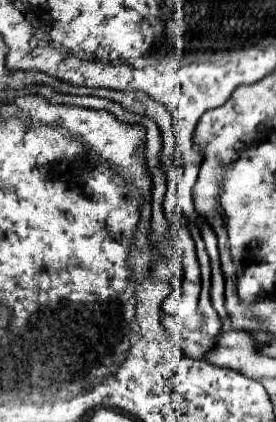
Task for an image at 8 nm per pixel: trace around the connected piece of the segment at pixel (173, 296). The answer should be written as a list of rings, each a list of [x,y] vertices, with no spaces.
[[[173,288],[173,292],[167,296],[167,300],[163,302],[163,312],[165,314],[177,314],[177,302],[181,296],[181,288]]]

